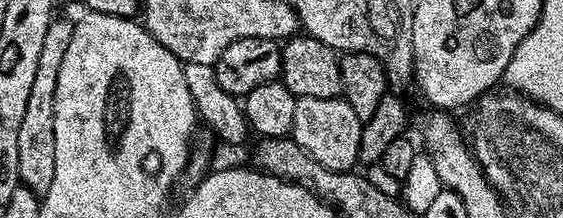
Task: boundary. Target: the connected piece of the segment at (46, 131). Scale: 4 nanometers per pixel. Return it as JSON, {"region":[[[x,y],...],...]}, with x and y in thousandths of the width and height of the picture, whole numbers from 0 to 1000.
{"region":[[[96,83],[76,165],[76,225],[69,243],[69,317],[62,317],[62,372],[48,459],[48,505],[34,587],[34,812],[37,853],[55,867],[67,904],[91,867],[98,812],[98,390],[105,390],[105,298],[126,206],[131,92]]]}

